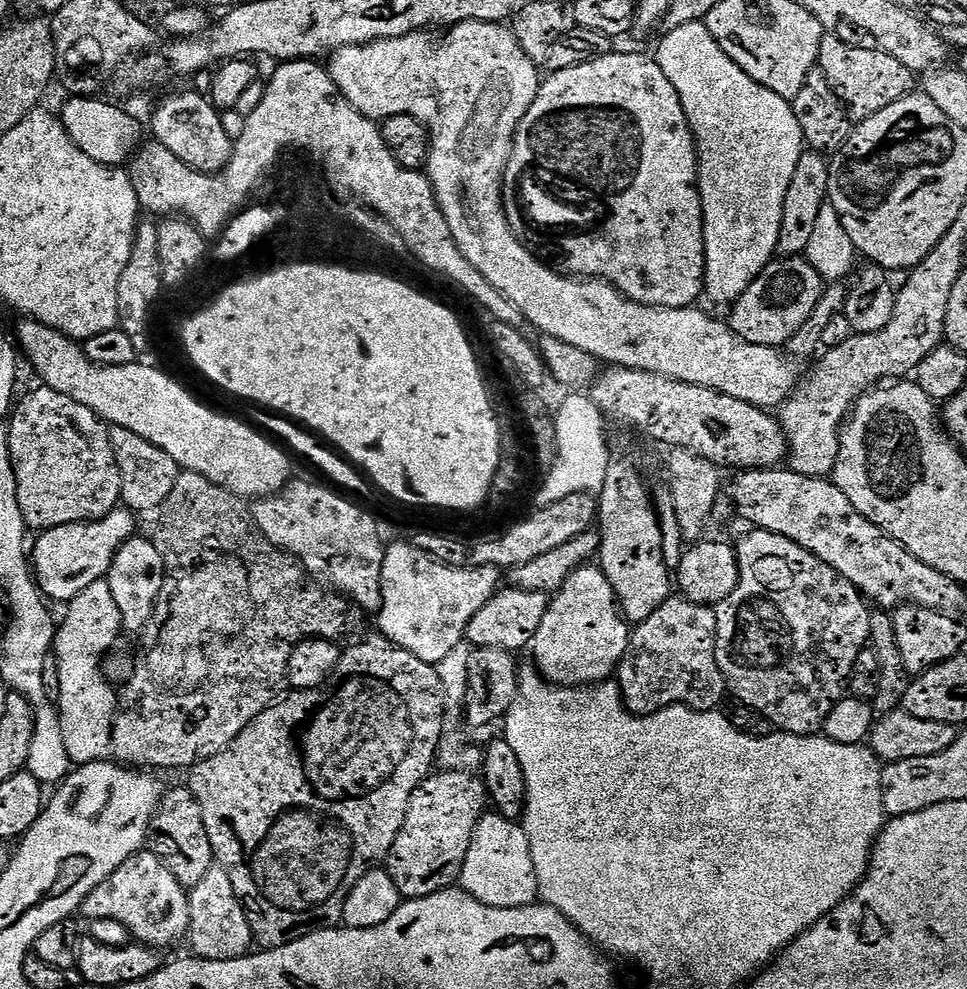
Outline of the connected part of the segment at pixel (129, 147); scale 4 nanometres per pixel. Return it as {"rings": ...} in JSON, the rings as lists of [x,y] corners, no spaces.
{"rings":[[[72,96],[58,112],[64,124],[66,134],[94,162],[124,166],[131,161],[134,153],[141,147],[140,124],[124,108],[116,104],[107,104],[104,100],[96,100],[92,96]]]}

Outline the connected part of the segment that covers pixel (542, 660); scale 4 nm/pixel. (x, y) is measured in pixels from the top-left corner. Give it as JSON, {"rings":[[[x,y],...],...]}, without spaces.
{"rings":[[[585,566],[574,570],[564,580],[559,592],[551,597],[546,618],[534,634],[530,653],[536,661],[534,667],[549,684],[559,684],[566,688],[599,684],[607,681],[619,669],[620,660],[628,649],[630,625],[624,619],[616,595],[604,572],[598,566]]]}

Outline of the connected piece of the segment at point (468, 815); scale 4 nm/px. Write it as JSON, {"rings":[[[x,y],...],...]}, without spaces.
{"rings":[[[443,771],[429,775],[414,790],[402,830],[386,857],[388,877],[404,900],[421,900],[459,881],[470,838],[490,804],[484,781],[475,771]]]}

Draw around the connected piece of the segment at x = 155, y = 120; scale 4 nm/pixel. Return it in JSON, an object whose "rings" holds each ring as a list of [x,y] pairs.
{"rings":[[[180,92],[177,96],[168,96],[156,108],[156,113],[152,116],[152,132],[155,143],[166,146],[170,154],[182,158],[194,169],[195,172],[221,172],[230,162],[232,157],[233,141],[226,135],[226,130],[222,126],[222,118],[213,106],[211,99],[207,95],[199,96],[196,92]]]}

